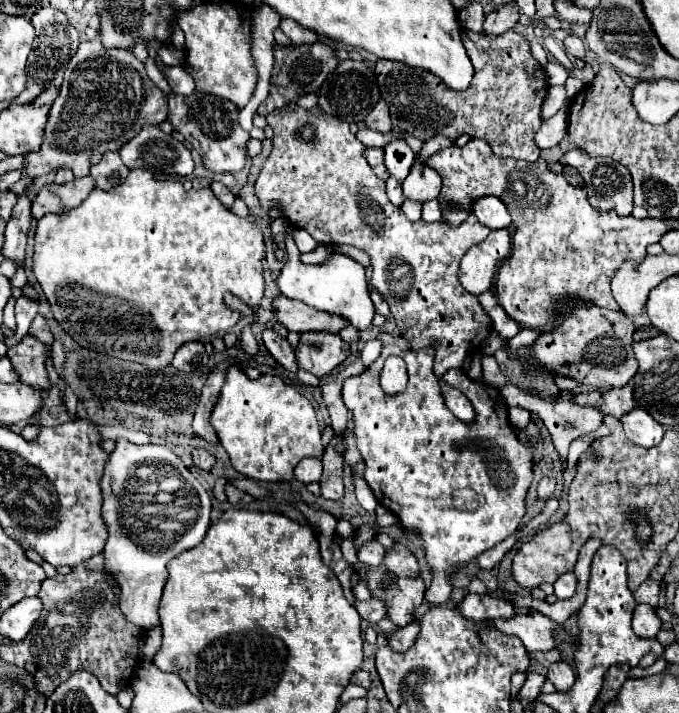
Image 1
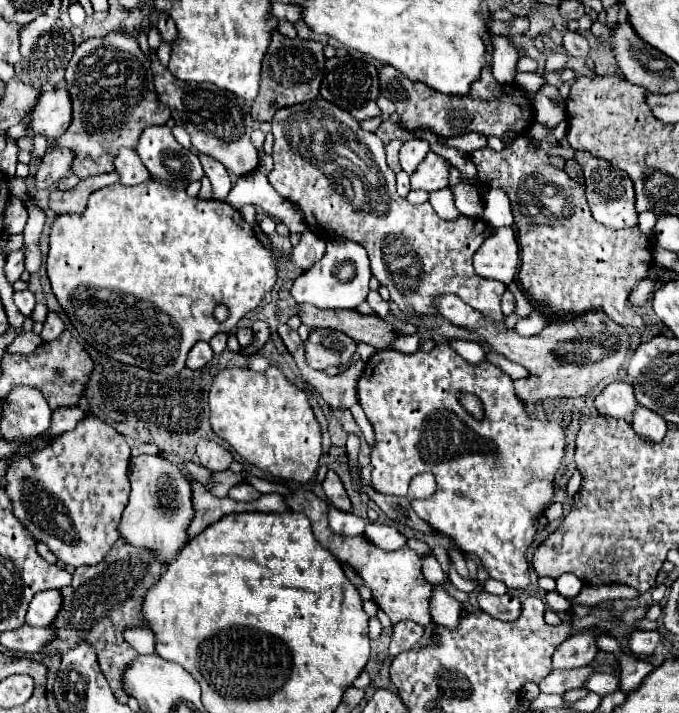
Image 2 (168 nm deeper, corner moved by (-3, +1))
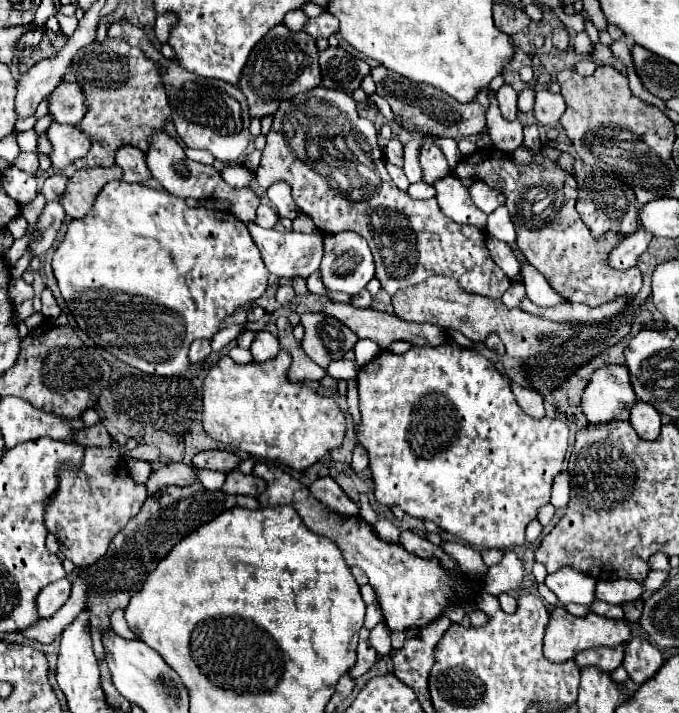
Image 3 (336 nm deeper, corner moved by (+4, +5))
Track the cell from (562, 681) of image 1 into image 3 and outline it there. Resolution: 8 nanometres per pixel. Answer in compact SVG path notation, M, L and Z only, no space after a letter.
M555 606L549 614L543 652L551 662L565 662L569 658L575 658L575 654L579 654L581 650L595 646L619 646L625 644L629 638L631 638L631 626L627 624L627 620L607 618L595 612L589 612L587 616L573 616L563 606Z

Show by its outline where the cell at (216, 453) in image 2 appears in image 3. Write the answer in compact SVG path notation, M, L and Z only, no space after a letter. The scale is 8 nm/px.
M209 450L209 452L199 452L193 458L193 466L197 468L209 468L209 470L221 470L225 474L233 472L239 466L241 458L227 452L227 450Z

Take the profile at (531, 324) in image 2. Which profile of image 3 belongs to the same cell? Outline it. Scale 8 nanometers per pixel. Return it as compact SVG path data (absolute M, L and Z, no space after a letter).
M529 262L521 266L521 278L525 282L527 296L533 304L537 304L537 306L555 306L555 304L565 302L559 294L555 294L555 290L549 288L543 274L539 274L539 270L533 268Z

